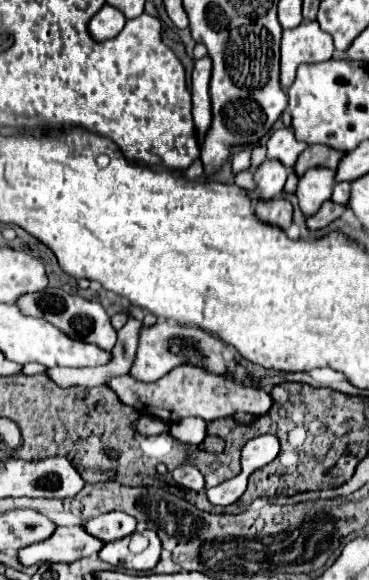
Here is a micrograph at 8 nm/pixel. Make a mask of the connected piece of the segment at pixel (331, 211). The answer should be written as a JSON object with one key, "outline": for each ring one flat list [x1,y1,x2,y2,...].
{"outline":[[329,200,329,202,325,202,325,204,321,206,321,210,319,210,315,216,309,216,309,218,307,218,307,228,309,228,309,230,321,230,321,228,329,226,333,220,337,220,343,212,345,212,345,206,333,204,333,202]]}

